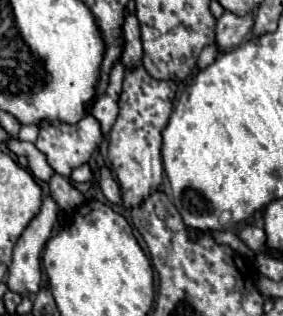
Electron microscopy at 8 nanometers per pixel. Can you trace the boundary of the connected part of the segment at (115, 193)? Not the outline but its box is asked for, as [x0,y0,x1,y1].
[99,168,121,204]

